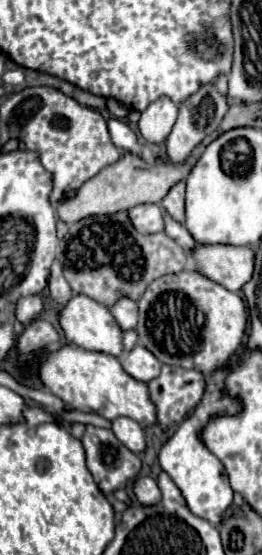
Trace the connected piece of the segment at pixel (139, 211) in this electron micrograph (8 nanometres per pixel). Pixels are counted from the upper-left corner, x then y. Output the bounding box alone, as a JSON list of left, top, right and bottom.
[128,205,164,235]

